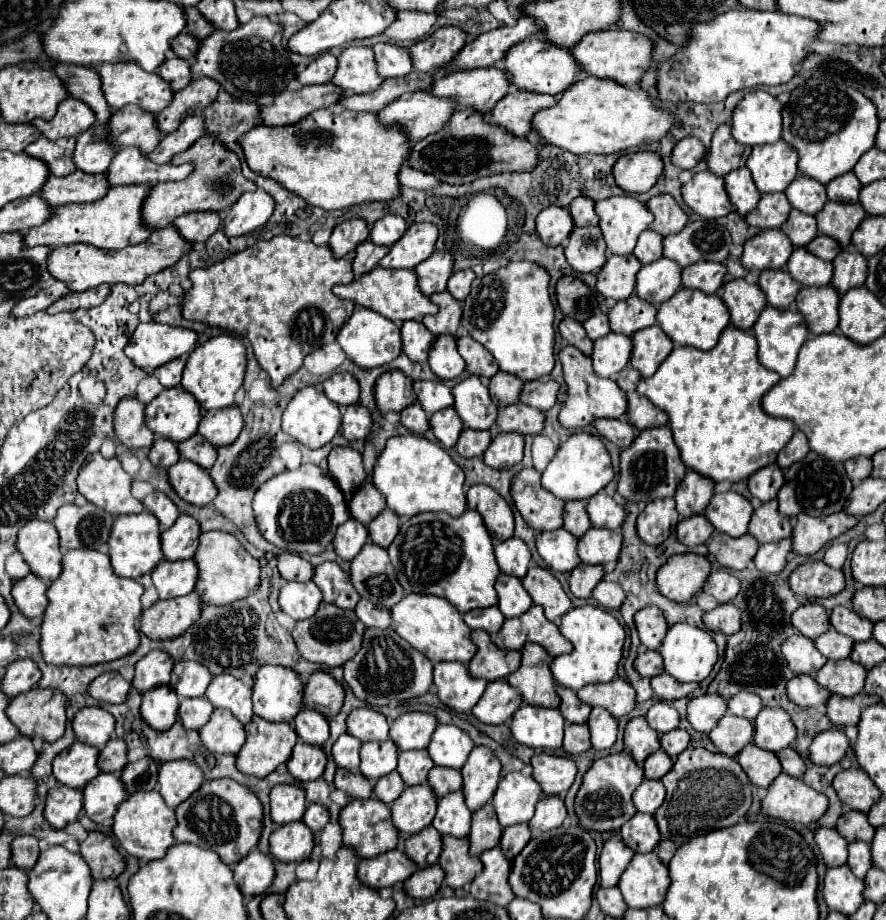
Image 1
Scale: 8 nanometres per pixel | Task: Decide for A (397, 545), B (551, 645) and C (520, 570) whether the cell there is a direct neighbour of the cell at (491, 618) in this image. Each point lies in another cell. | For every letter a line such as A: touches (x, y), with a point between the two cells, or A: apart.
A: touches (478, 608)
B: touches (499, 629)
C: apart

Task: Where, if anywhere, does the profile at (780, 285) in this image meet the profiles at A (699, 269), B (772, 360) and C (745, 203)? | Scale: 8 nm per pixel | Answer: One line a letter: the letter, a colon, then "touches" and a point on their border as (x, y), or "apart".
A: apart
B: touches (779, 308)
C: apart

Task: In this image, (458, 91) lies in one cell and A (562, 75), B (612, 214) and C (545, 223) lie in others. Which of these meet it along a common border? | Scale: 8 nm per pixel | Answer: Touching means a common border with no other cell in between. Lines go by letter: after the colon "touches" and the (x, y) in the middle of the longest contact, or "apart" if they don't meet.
A: touches (509, 75)
B: apart
C: apart

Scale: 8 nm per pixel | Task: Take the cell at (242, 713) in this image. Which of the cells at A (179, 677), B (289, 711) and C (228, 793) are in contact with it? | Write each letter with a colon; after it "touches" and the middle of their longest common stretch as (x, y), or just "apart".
A: touches (207, 685)
B: touches (252, 701)
C: apart

